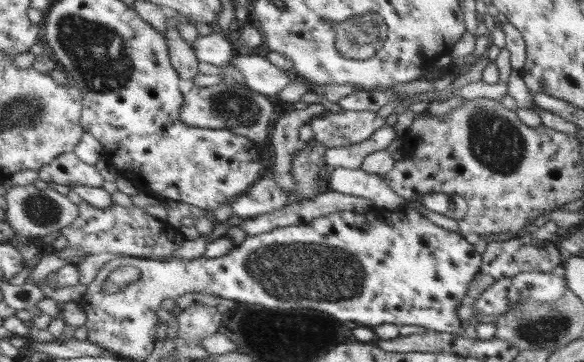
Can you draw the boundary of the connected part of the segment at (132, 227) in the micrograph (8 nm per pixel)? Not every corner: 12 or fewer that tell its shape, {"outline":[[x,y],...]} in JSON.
{"outline":[[83,201],[61,235],[89,256],[169,260],[185,242],[143,207]]}

